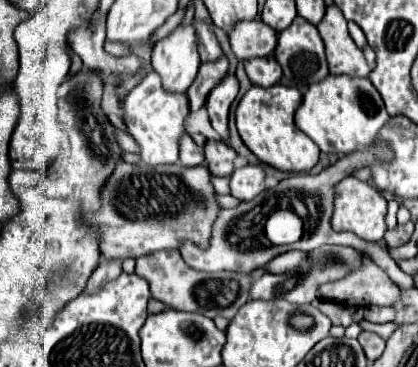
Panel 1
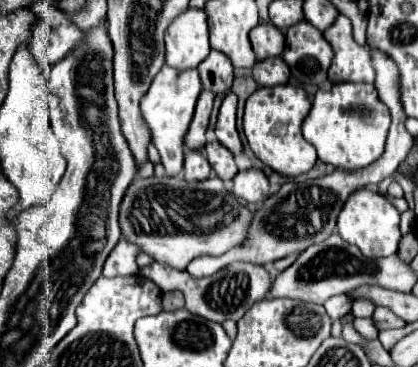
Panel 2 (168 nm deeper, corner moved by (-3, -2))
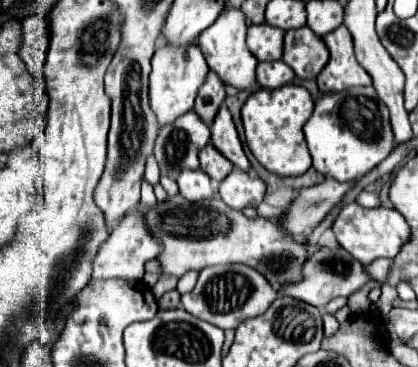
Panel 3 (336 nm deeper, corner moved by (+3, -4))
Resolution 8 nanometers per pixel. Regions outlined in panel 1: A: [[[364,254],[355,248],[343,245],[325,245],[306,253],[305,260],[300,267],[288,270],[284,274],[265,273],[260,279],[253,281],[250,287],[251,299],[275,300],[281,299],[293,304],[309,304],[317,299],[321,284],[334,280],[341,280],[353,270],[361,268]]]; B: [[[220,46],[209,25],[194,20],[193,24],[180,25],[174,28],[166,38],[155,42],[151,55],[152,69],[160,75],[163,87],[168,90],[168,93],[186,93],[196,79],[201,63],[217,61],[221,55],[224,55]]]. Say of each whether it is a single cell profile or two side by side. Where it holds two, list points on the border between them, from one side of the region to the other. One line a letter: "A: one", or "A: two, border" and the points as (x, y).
A: one
B: two, border (193, 24), (192, 27), (196, 33), (196, 48), (201, 62)

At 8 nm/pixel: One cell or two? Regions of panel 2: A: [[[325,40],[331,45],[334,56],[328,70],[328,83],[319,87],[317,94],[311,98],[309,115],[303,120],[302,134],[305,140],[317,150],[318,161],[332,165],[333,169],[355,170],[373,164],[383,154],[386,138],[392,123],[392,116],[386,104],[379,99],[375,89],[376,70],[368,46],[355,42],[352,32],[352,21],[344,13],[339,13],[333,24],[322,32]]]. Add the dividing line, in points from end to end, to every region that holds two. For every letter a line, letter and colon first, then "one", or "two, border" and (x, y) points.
A: two, border (328, 83), (340, 81), (373, 83)

